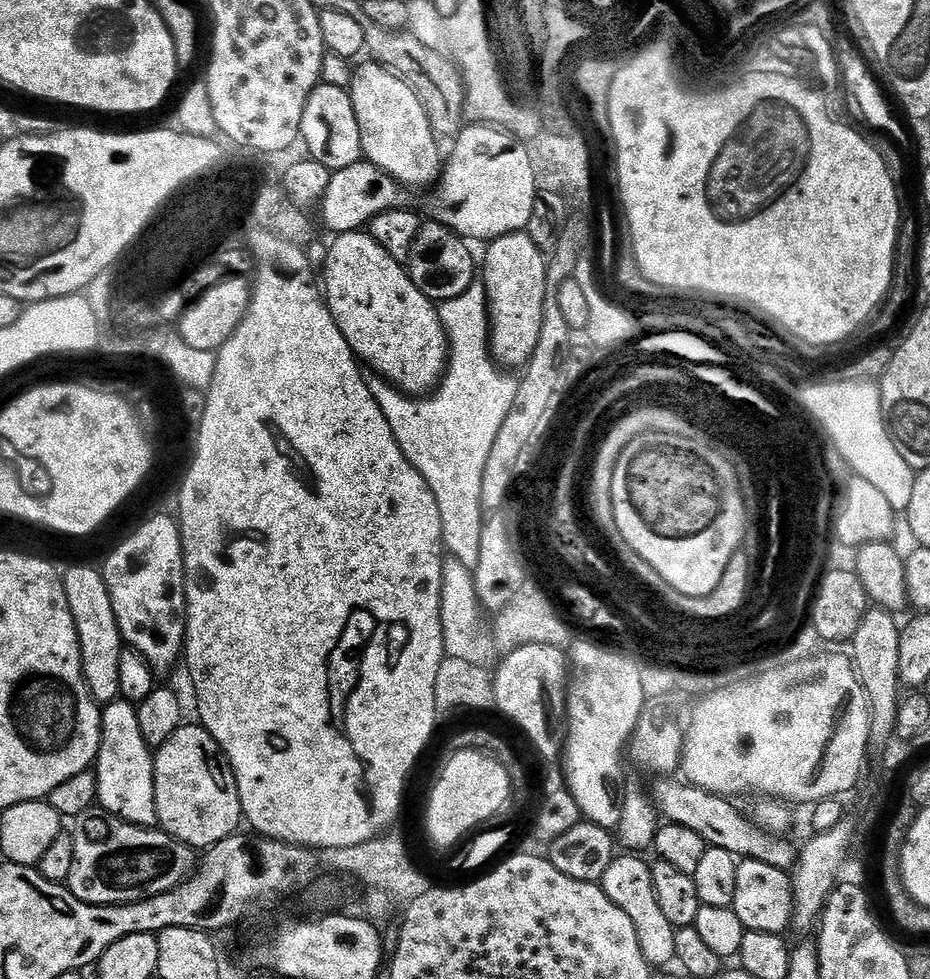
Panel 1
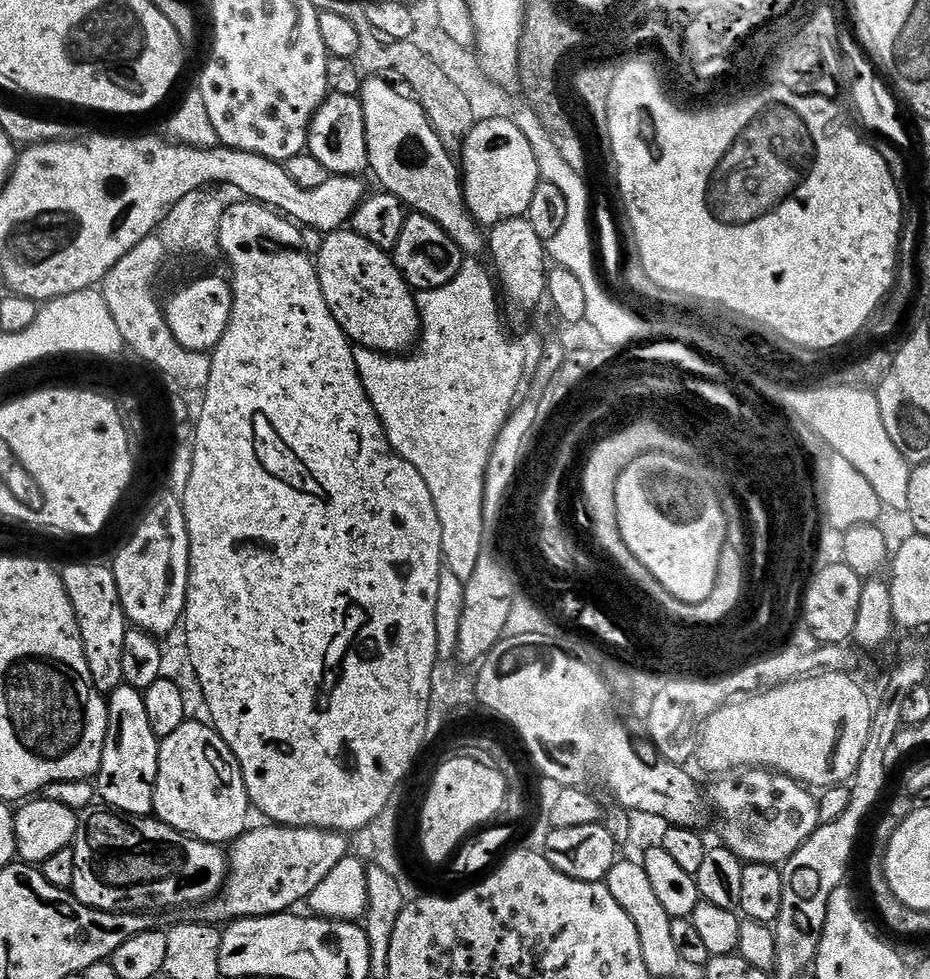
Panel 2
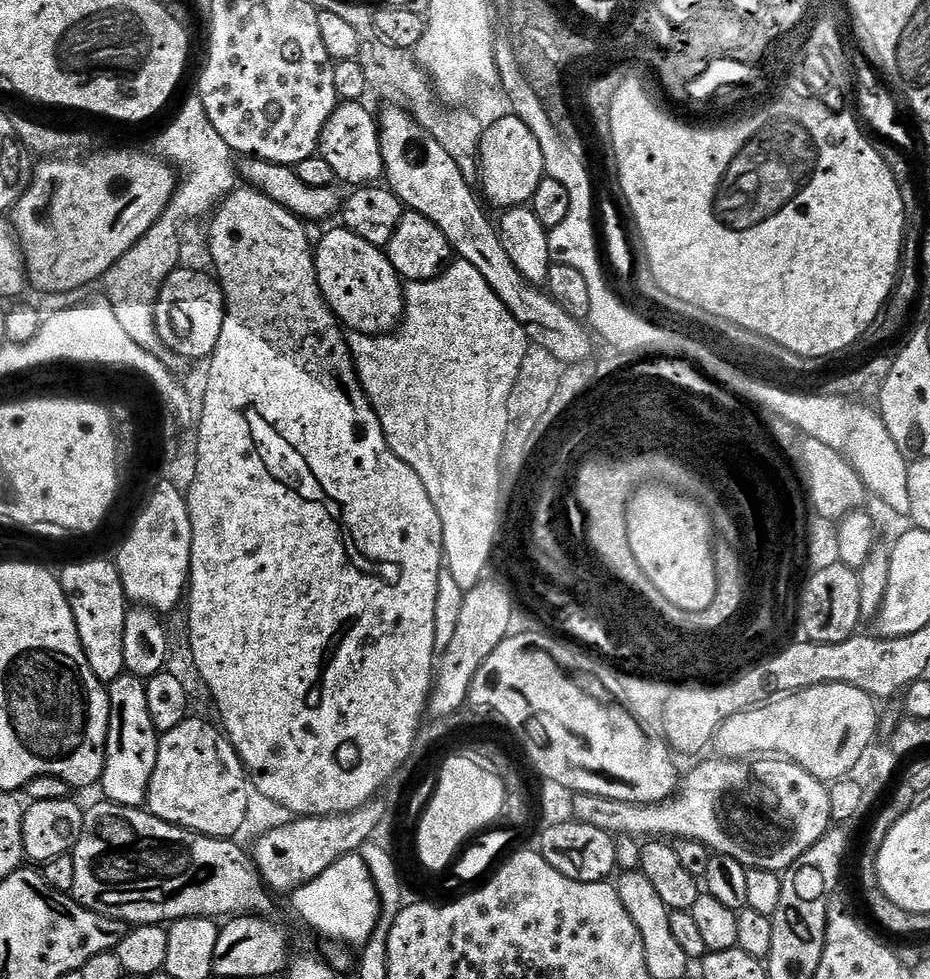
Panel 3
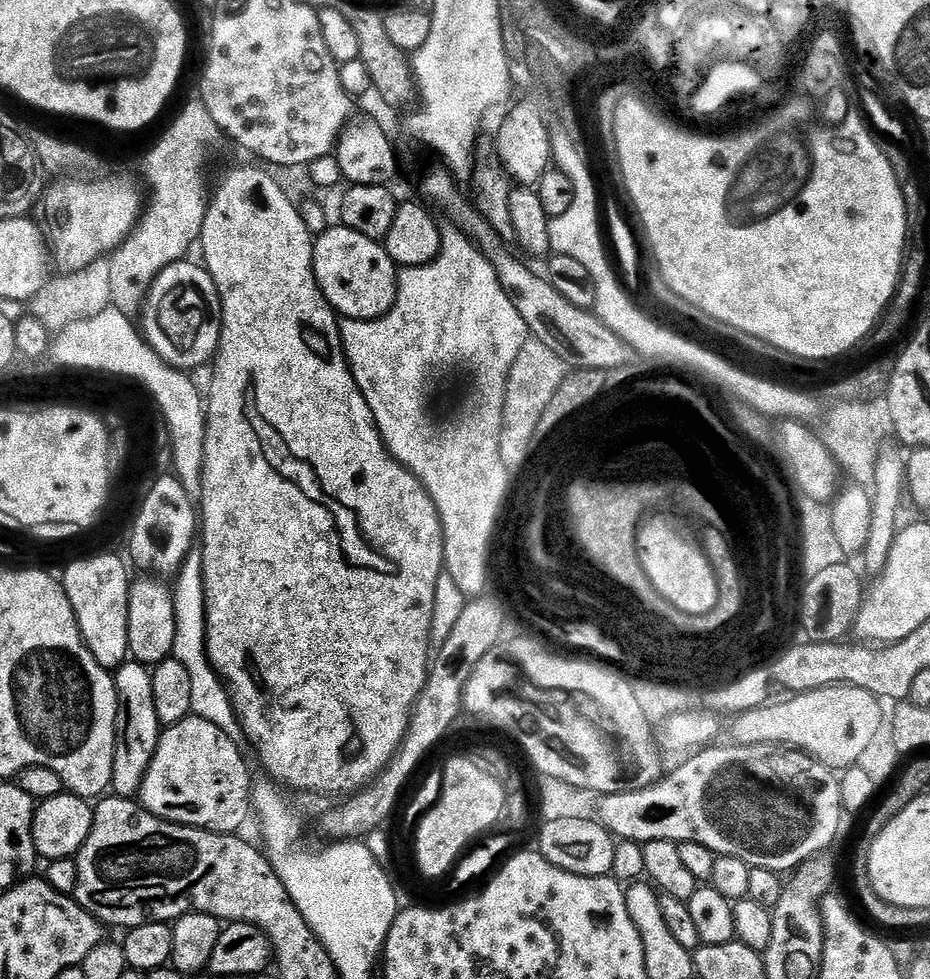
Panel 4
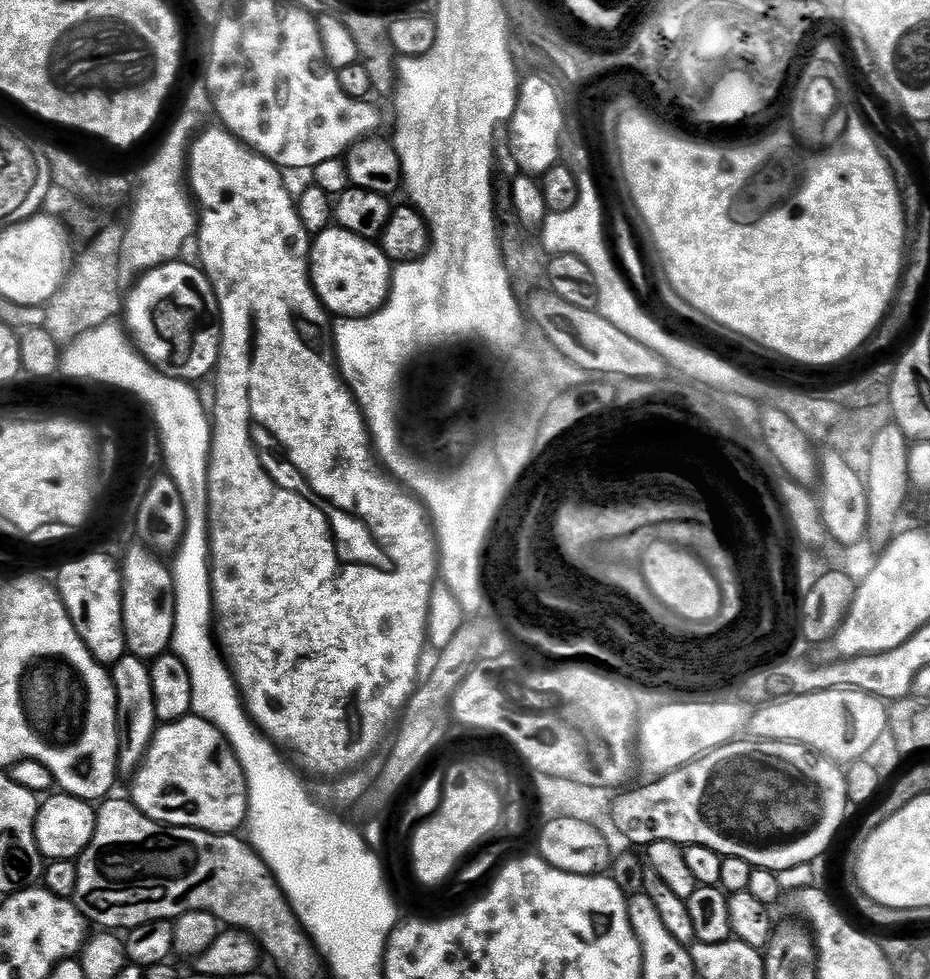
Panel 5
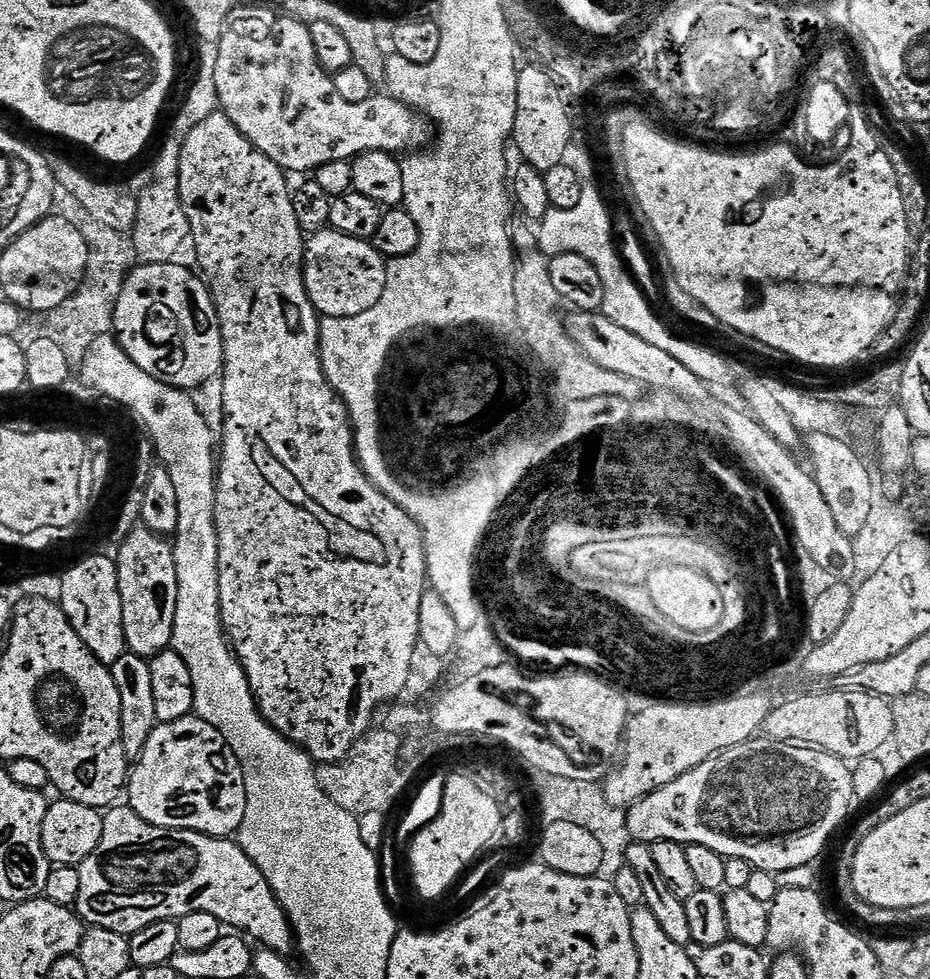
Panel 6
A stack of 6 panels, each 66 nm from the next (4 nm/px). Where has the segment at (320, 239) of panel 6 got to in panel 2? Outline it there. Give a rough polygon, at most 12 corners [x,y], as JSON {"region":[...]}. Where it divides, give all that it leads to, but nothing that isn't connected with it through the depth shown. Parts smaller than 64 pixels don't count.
{"region":[[325,235],[314,263],[353,345],[404,354],[422,329],[389,253]]}

